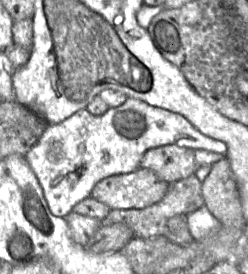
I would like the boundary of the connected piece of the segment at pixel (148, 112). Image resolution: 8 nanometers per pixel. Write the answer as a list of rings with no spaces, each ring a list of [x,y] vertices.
[[[127,98],[121,106],[109,108],[99,116],[84,108],[61,123],[48,124],[25,158],[42,187],[51,213],[65,218],[76,204],[91,196],[97,182],[136,171],[145,152],[165,145],[206,150],[224,157],[227,153],[223,142],[202,134],[180,114]]]

